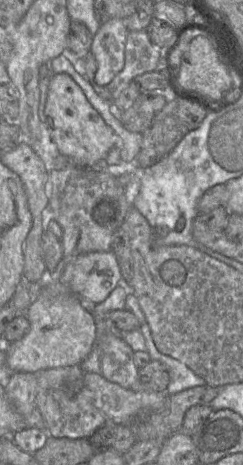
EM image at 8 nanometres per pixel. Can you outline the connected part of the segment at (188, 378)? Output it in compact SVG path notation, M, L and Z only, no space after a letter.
M148 323L140 325L139 330L145 339L147 352L150 355L151 360L159 361L168 368L170 383L166 390L167 395L174 395L183 390L207 384L202 377L195 374L184 363L171 356L162 354L157 349L152 339Z

